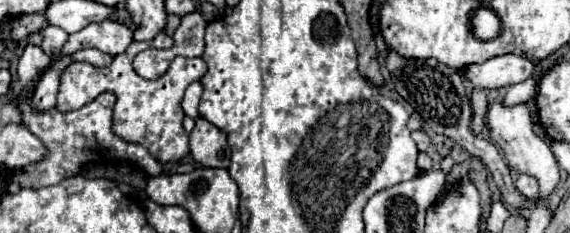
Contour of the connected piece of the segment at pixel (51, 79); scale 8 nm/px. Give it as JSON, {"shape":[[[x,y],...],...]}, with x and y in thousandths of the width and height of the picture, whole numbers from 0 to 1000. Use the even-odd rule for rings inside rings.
{"shape":[[[105,236],[88,279],[88,296],[74,322],[74,339],[70,339],[67,373],[63,373],[63,399],[56,416],[56,451],[67,476],[81,476],[81,468],[98,459],[98,408],[102,408],[102,373],[105,373],[105,330],[109,330],[109,305],[123,270],[126,270],[126,245],[123,236]]]}

